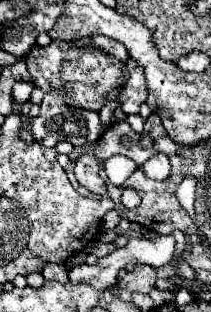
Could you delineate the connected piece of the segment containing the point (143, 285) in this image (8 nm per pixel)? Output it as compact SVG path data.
M137 265L133 271L125 273L125 277L117 281L117 285L119 285L119 289L149 293L155 287L155 281L157 281L155 267L151 267L151 265Z

